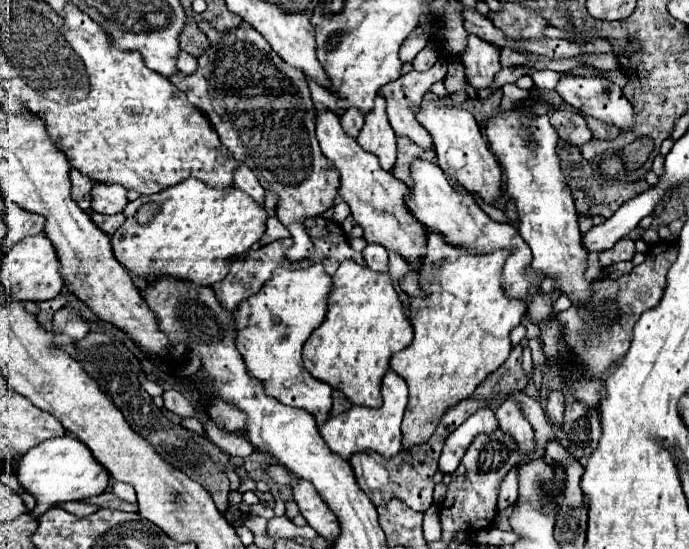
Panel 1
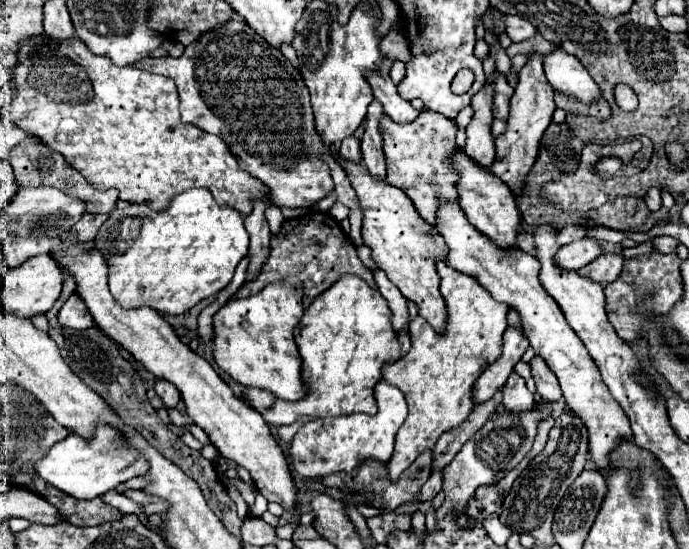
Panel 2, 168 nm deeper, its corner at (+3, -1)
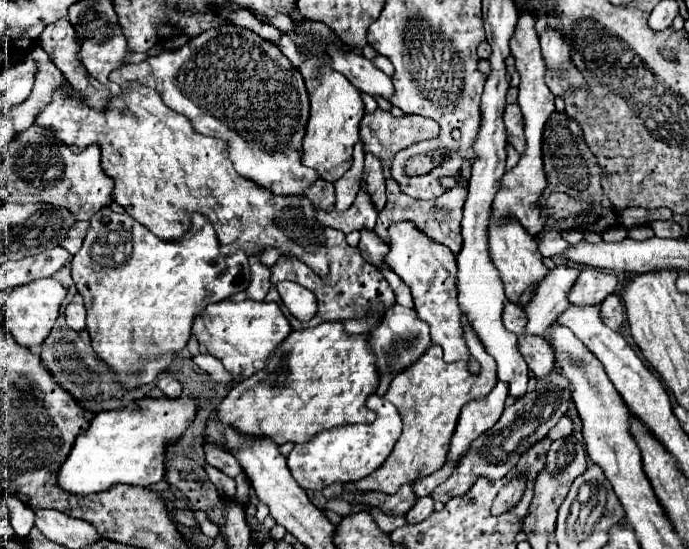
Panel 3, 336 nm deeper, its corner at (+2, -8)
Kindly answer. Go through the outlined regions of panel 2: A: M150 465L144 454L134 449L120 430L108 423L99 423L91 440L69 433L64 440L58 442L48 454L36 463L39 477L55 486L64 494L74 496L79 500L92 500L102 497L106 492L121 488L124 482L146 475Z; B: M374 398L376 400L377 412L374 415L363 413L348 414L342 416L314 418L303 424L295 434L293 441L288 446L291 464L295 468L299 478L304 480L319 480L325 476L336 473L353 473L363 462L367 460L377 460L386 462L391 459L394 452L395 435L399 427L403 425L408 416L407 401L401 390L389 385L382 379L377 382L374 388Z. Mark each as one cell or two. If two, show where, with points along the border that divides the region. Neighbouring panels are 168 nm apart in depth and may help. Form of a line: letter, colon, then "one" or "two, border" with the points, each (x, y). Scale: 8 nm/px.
A: one
B: one

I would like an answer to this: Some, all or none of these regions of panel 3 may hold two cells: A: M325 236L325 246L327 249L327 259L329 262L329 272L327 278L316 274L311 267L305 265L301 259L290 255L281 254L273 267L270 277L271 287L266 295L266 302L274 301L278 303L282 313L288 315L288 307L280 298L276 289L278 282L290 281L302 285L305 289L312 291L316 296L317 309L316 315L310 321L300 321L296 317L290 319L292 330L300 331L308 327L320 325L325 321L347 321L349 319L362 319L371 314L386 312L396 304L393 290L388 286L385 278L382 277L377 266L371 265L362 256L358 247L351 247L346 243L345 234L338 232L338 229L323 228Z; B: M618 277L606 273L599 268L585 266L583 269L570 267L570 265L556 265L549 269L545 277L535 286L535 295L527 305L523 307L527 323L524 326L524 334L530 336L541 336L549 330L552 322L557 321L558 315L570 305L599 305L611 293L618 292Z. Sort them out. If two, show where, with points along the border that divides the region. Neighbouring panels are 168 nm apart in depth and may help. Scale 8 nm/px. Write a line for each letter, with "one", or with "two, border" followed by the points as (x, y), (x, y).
A: one
B: two, border (581, 269), (567, 295), (567, 299), (571, 303)

